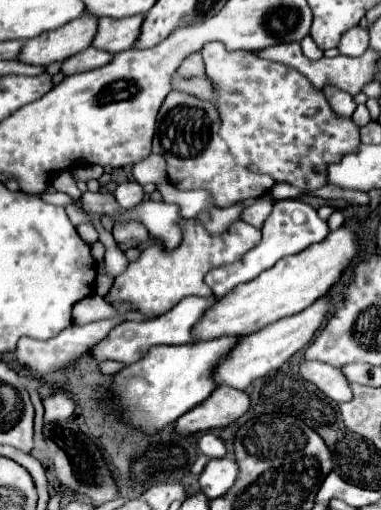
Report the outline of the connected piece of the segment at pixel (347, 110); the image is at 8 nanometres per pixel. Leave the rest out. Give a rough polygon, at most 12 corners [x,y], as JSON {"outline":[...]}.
{"outline":[[325,89],[331,109],[339,117],[353,115],[357,107],[349,93]]}

